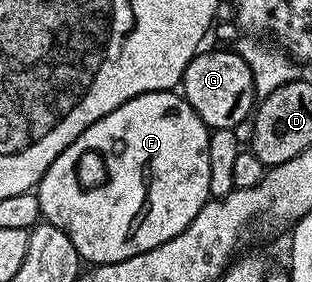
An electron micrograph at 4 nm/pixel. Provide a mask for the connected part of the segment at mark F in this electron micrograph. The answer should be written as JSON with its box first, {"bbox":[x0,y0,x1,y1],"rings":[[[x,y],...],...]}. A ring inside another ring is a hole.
{"bbox":[34,90,210,266],"rings":[[[159,90],[158,92],[139,94],[126,100],[126,104],[114,108],[114,112],[110,112],[106,116],[102,116],[102,120],[90,124],[90,128],[86,128],[86,132],[82,132],[82,136],[78,136],[78,140],[74,140],[74,144],[70,144],[70,148],[66,148],[66,152],[62,152],[58,156],[58,160],[54,160],[54,164],[50,164],[50,168],[42,176],[39,186],[34,191],[38,196],[41,219],[54,224],[54,228],[62,228],[62,232],[66,232],[66,236],[70,236],[74,248],[78,248],[81,259],[85,263],[92,262],[88,264],[96,266],[130,260],[130,256],[150,252],[150,248],[158,248],[162,244],[166,244],[166,240],[174,240],[174,236],[178,236],[178,232],[182,232],[186,228],[186,224],[190,224],[190,220],[194,220],[194,216],[198,216],[198,212],[202,212],[204,205],[210,201],[209,133],[207,124],[200,119],[198,112],[194,112],[194,108],[184,99],[183,93]]]}

